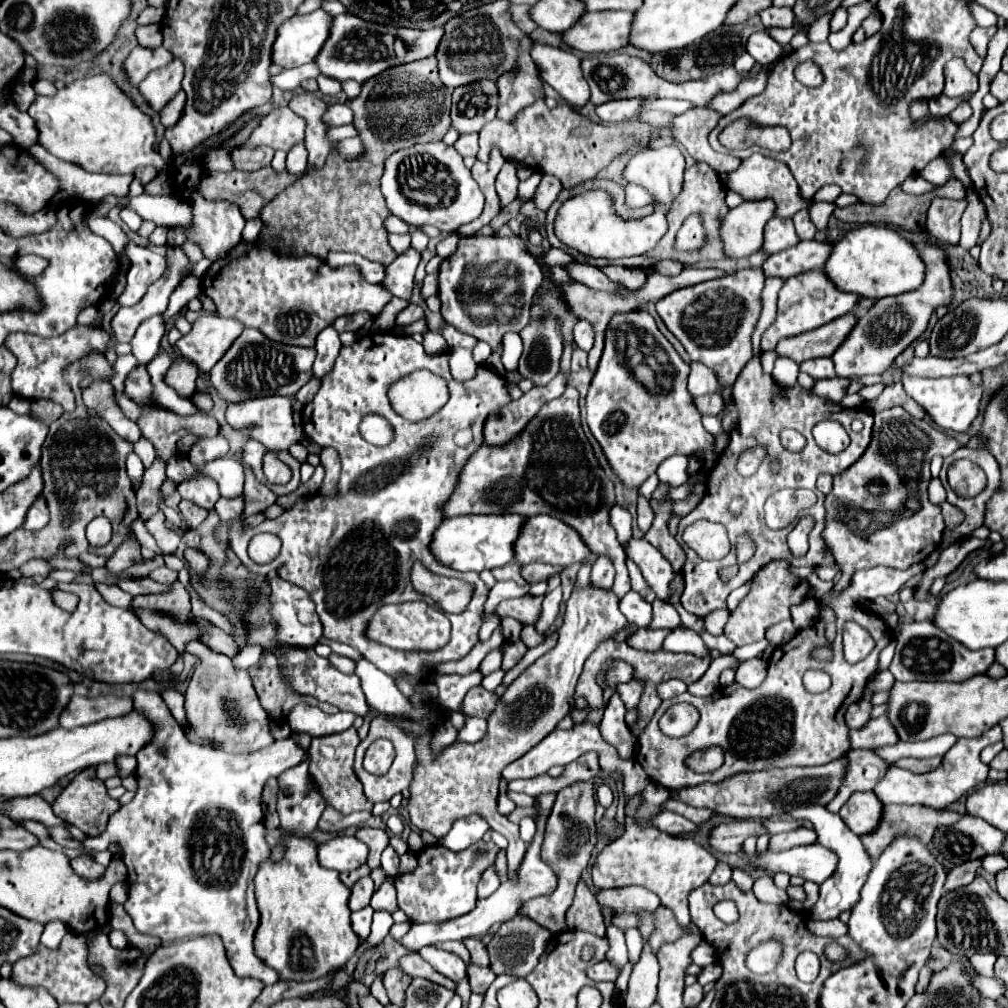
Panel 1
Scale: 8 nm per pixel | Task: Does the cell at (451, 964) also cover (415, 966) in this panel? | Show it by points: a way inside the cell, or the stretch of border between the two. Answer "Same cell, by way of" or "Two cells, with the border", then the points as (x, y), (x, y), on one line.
Two cells, with the border (420, 952), (421, 957), (423, 957), (425, 961), (428, 961), (439, 973), (441, 973), (441, 975), (448, 977), (451, 981), (454, 981), (456, 984)

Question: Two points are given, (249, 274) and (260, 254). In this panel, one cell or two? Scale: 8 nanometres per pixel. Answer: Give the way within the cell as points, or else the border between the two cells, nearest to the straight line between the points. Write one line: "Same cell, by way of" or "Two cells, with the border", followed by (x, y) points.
Same cell, by way of (257, 267)

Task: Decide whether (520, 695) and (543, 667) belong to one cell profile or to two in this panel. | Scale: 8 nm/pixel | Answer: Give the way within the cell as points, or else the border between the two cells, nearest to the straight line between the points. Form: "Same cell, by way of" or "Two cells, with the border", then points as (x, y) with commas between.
Same cell, by way of (529, 683)

